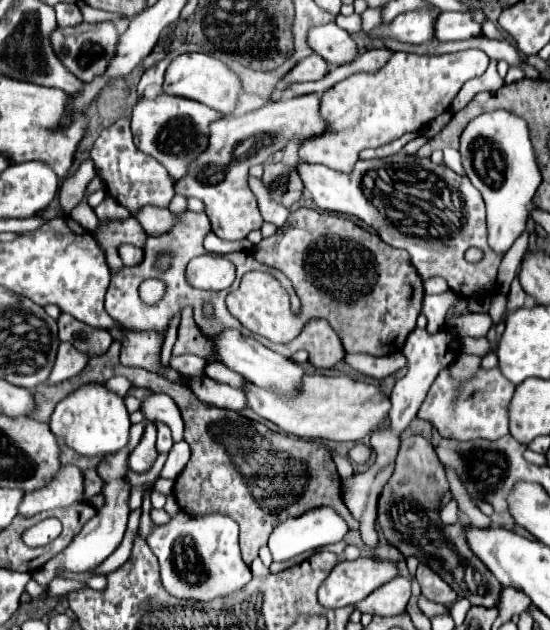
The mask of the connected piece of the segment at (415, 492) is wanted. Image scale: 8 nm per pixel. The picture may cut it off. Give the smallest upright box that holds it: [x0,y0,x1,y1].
[378,434,502,608]

